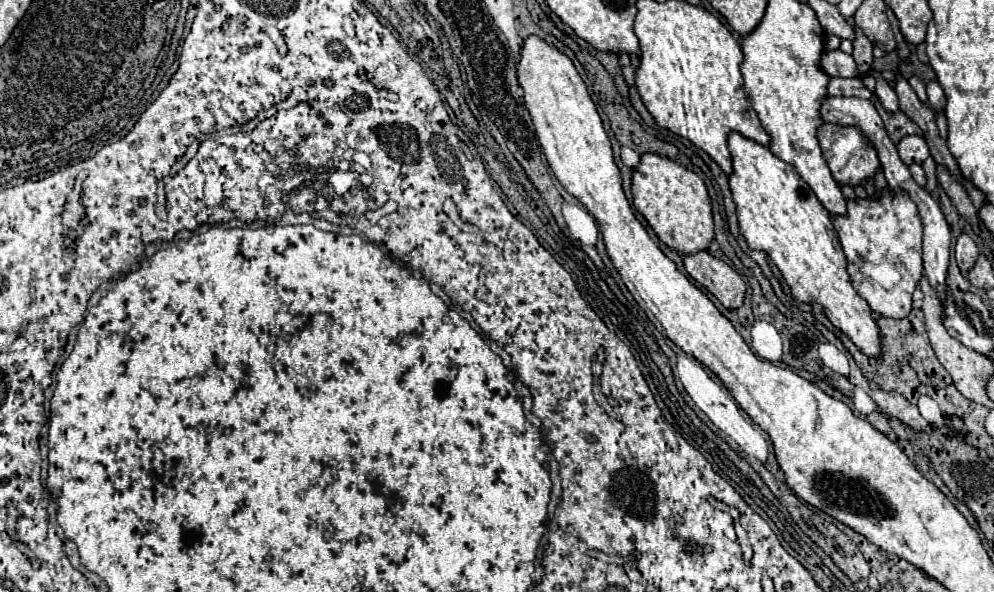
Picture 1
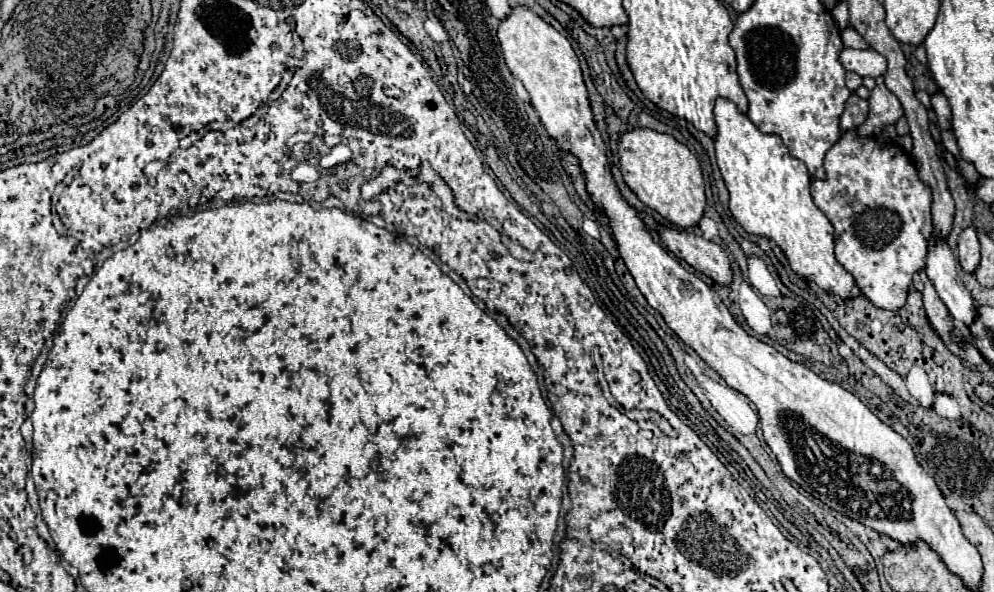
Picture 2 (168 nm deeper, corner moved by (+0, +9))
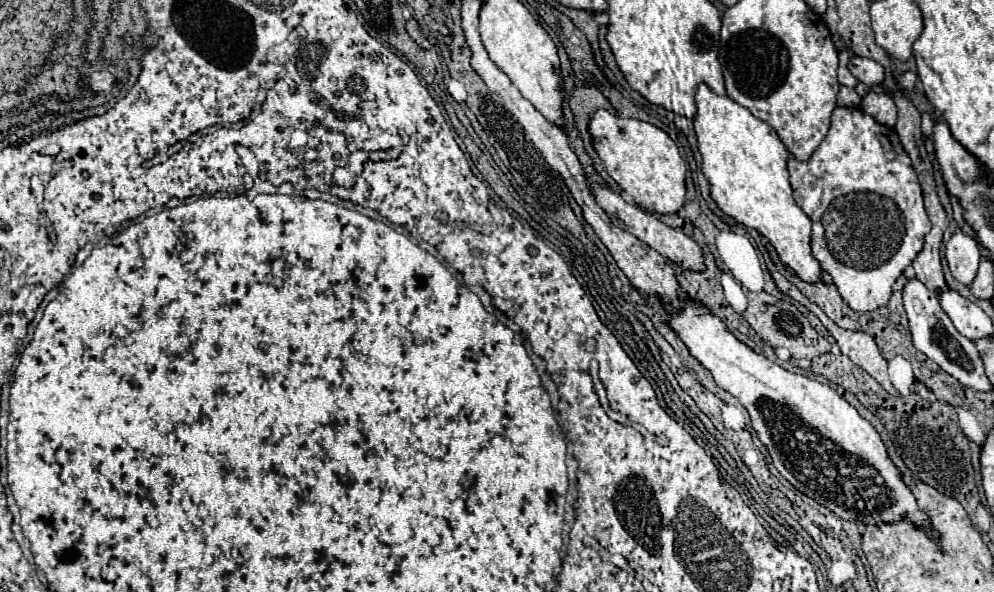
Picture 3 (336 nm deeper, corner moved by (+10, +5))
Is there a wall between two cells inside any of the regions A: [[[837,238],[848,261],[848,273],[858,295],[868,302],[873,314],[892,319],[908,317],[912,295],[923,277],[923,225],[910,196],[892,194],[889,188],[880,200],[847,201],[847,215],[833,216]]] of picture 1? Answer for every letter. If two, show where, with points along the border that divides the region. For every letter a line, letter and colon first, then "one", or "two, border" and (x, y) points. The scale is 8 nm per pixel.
A: one

